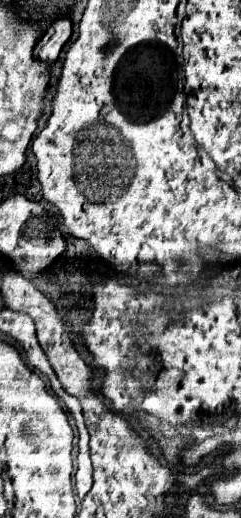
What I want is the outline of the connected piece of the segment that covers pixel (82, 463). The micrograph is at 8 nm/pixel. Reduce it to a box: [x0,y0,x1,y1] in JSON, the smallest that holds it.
[75,420,91,500]

